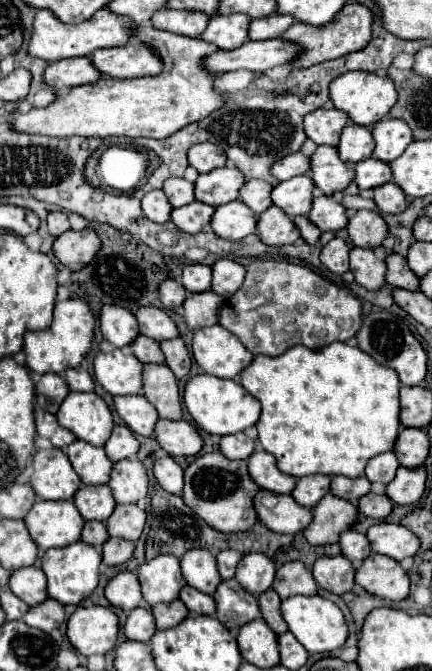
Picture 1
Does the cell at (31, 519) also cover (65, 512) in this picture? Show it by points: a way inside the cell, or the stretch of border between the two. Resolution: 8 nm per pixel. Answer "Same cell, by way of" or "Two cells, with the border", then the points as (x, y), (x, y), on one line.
Same cell, by way of (57, 527)

